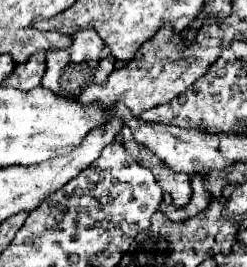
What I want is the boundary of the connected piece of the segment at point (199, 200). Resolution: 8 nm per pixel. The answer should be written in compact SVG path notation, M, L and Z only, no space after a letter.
M195 174L193 176L193 180L195 180L195 194L193 194L193 212L189 212L189 206L187 208L183 208L183 214L181 216L185 216L185 220L189 220L189 218L193 218L193 216L197 216L199 212L203 212L205 208L207 208L207 204L209 204L209 198L207 198L207 190L203 188L203 174Z

